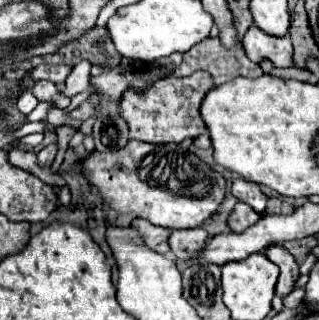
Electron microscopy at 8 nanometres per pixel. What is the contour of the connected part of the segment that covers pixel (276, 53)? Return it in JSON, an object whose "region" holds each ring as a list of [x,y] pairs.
{"region":[[[253,26],[243,38],[243,48],[247,58],[255,64],[269,60],[277,68],[293,66],[293,46],[289,36],[283,36],[283,38],[265,36],[265,32]]]}

